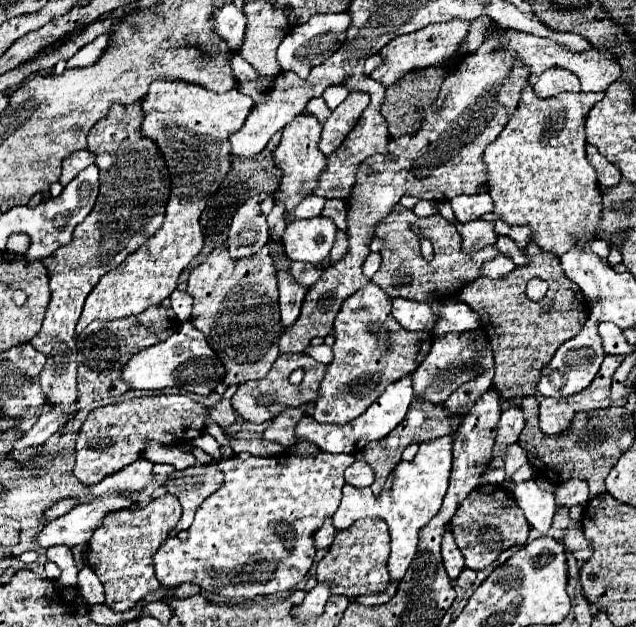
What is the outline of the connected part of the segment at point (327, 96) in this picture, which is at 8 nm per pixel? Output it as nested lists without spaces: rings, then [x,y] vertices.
[[[331,86],[326,89],[322,97],[327,106],[334,110],[348,96],[349,91],[344,86]]]

